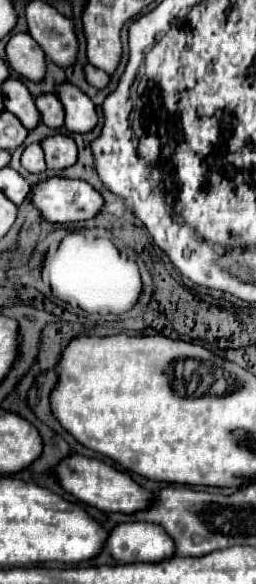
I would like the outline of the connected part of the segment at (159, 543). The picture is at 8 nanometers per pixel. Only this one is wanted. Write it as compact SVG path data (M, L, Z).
M126 522L108 532L106 552L116 562L158 562L174 554L174 542L162 526L150 522Z

